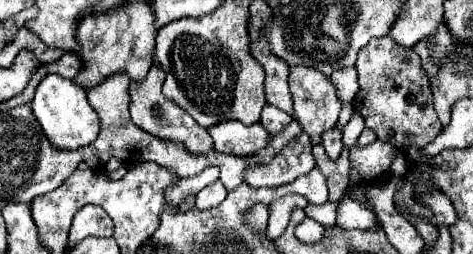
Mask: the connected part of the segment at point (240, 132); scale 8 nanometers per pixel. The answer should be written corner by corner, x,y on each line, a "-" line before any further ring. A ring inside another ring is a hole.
223,121
209,127
207,133
213,139
215,151
233,153
239,157
255,155
269,141
269,133
263,129
261,123
243,125
237,121

